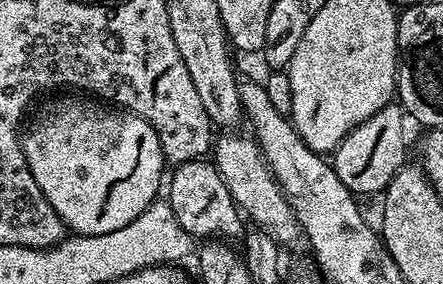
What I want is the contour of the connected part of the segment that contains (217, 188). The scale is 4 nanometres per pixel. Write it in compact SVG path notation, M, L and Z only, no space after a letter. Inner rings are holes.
M197 158L193 161L185 161L176 166L171 181L167 183L167 200L176 219L189 235L195 239L209 239L220 237L223 239L240 238L244 234L245 221L233 202L233 197L227 191L227 185L223 180L217 166L210 160Z

